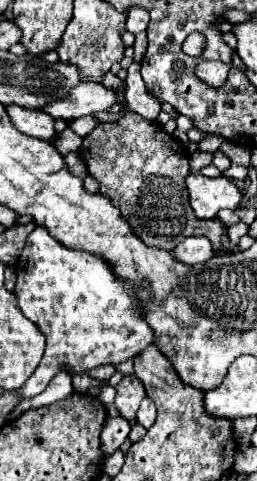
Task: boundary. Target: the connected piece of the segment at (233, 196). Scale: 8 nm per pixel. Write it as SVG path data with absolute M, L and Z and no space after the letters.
M199 172L189 174L187 180L187 192L189 192L189 204L197 218L211 220L217 216L219 210L229 208L235 210L241 202L241 190L233 184L233 180L219 176L219 178L207 178Z

